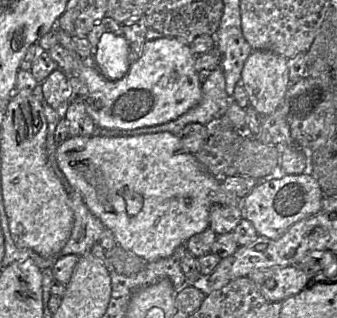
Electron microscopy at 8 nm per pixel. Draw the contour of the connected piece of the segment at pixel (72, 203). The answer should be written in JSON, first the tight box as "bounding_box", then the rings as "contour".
{"bounding_box":[47,153,105,257],"contour":[[[47,153],[47,159],[58,178],[66,186],[69,206],[73,212],[73,228],[59,255],[74,254],[80,257],[89,252],[94,243],[98,242],[105,227],[100,219],[89,210],[81,194],[67,184],[57,162],[50,159],[49,153]]]}

